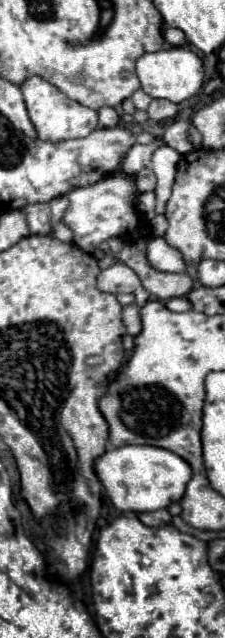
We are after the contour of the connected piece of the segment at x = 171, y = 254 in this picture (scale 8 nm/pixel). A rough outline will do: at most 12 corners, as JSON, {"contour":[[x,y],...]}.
{"contour":[[163,238],[147,244],[147,260],[163,272],[185,272],[181,252]]}

